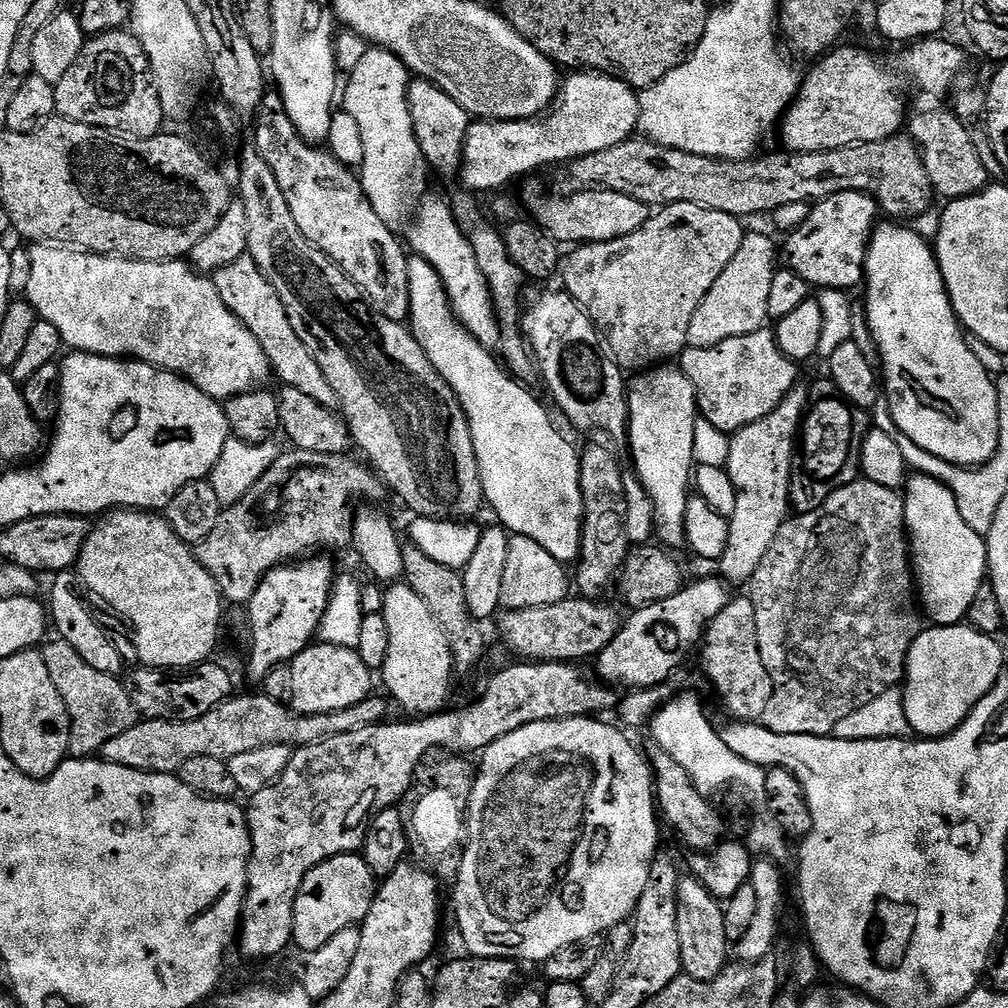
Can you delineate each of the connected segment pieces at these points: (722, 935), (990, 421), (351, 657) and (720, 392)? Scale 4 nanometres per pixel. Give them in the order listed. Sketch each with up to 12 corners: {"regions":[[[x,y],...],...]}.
{"regions":[[[676,882],[683,975],[711,982],[730,963],[721,901]],[[868,242],[868,328],[898,430],[978,468],[998,450],[994,377],[933,245]],[[313,642],[291,662],[300,716],[373,695],[355,648]],[[768,326],[678,367],[699,415],[729,434],[766,418],[798,384]]]}

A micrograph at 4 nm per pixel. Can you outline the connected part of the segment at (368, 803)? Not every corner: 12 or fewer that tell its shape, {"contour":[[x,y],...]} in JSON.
{"contour":[[572,662],[496,670],[469,708],[296,748],[246,804],[238,949],[292,944],[314,866],[364,847],[433,750],[483,753],[618,696]]}

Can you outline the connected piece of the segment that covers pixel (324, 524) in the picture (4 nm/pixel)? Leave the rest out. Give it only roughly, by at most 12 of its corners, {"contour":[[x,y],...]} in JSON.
{"contour":[[281,451],[197,560],[229,605],[311,548],[352,544],[385,485],[351,455]]}

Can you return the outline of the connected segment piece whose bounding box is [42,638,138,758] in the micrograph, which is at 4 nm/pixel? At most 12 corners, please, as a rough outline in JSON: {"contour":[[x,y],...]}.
{"contour":[[56,638],[42,655],[70,718],[69,757],[138,722],[123,679]]}

